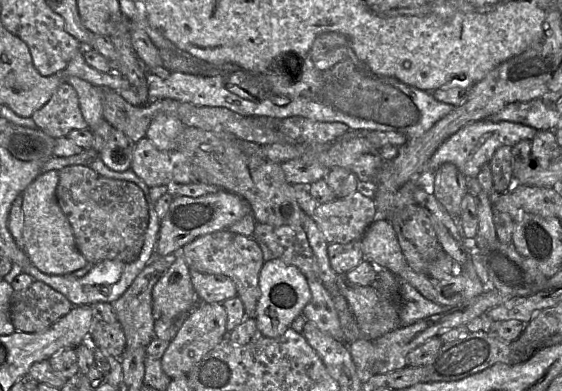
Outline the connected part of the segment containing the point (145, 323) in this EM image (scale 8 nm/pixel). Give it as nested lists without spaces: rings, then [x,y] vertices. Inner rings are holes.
[[[155,252],[149,263],[139,273],[123,295],[112,303],[118,322],[123,328],[127,348],[147,347],[155,338],[154,324],[156,319],[153,313],[152,290],[174,260],[174,255],[162,256]]]

